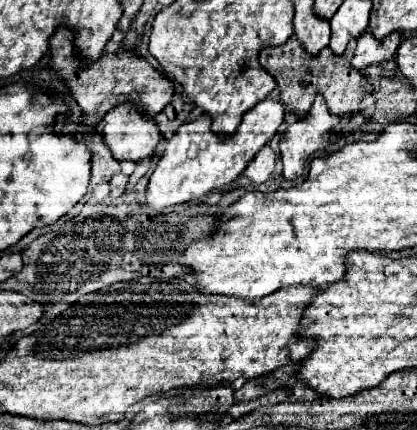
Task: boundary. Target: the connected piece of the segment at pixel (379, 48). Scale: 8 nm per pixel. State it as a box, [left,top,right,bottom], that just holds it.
[352,30,400,70]

